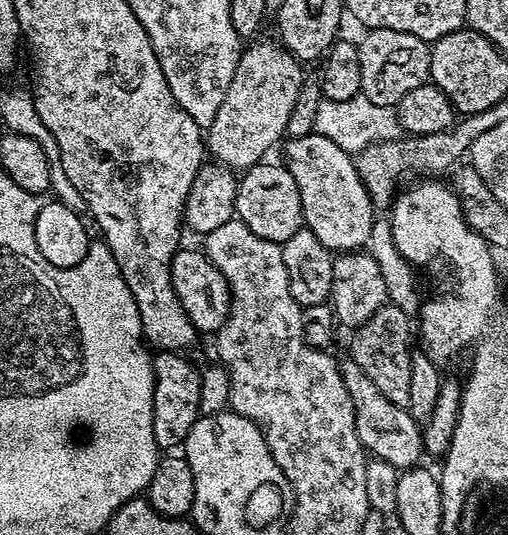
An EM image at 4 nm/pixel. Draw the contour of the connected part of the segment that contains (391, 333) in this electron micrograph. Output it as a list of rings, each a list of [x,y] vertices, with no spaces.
[[[393,303],[381,305],[376,313],[354,329],[351,340],[351,352],[349,358],[369,379],[377,385],[377,390],[389,398],[389,402],[407,406],[409,398],[410,358],[413,351],[411,344],[411,332],[413,336],[413,324],[409,317]]]

